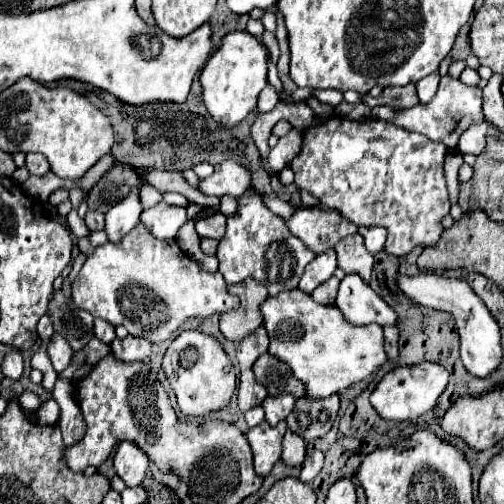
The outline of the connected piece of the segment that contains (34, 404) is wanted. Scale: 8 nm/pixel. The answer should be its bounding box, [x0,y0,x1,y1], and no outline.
[21,392,43,412]

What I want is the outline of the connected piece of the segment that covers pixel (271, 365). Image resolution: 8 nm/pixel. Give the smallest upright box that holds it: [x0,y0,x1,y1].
[253,352,305,398]

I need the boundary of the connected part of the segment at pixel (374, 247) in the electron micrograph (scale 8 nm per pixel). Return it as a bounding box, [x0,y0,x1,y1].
[359,226,387,254]

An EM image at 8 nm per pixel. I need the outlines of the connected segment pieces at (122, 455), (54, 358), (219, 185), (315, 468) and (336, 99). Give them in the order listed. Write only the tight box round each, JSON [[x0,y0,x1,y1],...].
[[113,442,149,488],[47,334,73,372],[199,160,251,198],[299,452,323,484],[313,90,343,106]]

